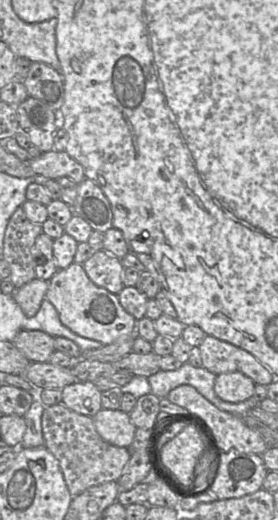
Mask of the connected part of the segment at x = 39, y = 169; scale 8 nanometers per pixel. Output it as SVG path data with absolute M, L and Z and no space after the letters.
M49 151L32 159L29 166L39 178L57 179L67 177L79 184L86 179L84 168L65 151Z

